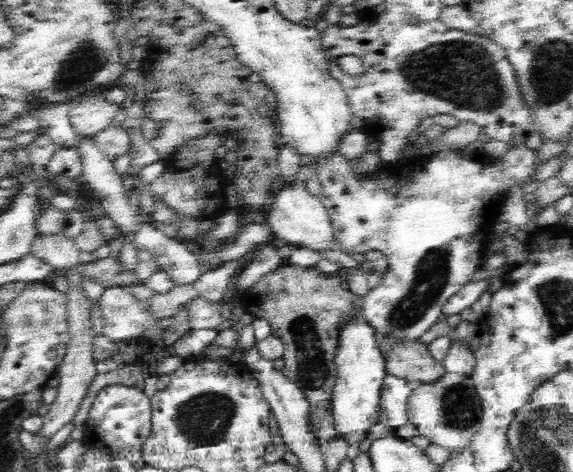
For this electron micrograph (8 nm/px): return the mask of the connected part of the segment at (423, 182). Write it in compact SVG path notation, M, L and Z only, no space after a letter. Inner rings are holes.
M513 146L513 149L503 156L500 162L493 162L490 160L485 160L483 158L470 157L467 158L465 155L461 154L460 149L449 150L446 152L436 152L430 156L427 156L425 162L425 167L421 171L405 171L403 175L399 177L389 177L389 171L381 171L379 169L379 183L373 183L373 175L371 173L367 175L359 175L353 172L349 160L345 158L342 154L333 155L328 160L323 160L320 163L320 168L316 171L315 177L317 177L322 185L322 194L319 196L321 201L325 204L327 208L329 217L331 218L333 229L335 230L335 243L337 247L347 254L354 252L363 254L363 251L369 251L369 249L376 249L391 257L387 259L387 271L383 274L383 278L376 288L376 290L371 290L369 293L363 296L362 303L362 316L367 320L369 326L373 328L375 332L375 337L387 337L387 339L395 340L397 342L404 342L409 340L409 342L416 342L419 337L431 329L431 325L435 325L435 321L443 315L442 307L444 303L448 302L448 299L452 297L453 294L459 292L467 283L471 282L471 275L477 271L483 265L484 254L488 251L489 240L487 235L492 234L491 226L495 223L495 214L497 207L500 205L507 191L514 185L514 183L531 183L533 175L535 175L536 170L539 168L539 164L536 164L535 151L528 149L527 147Z

